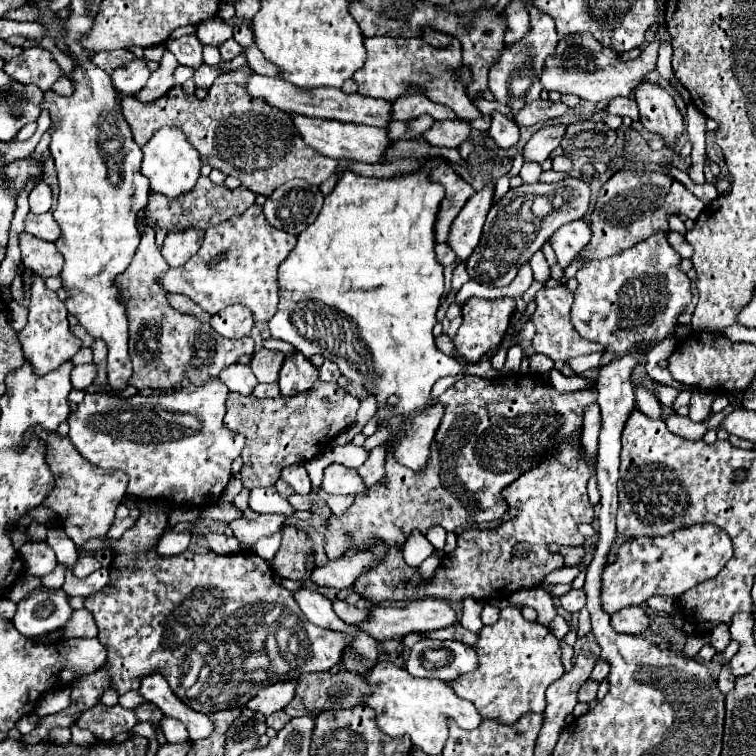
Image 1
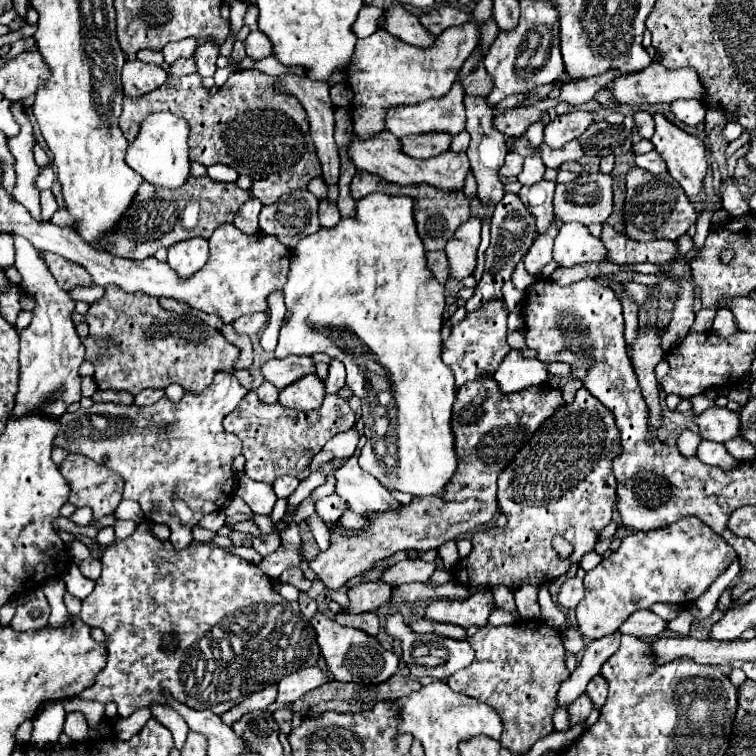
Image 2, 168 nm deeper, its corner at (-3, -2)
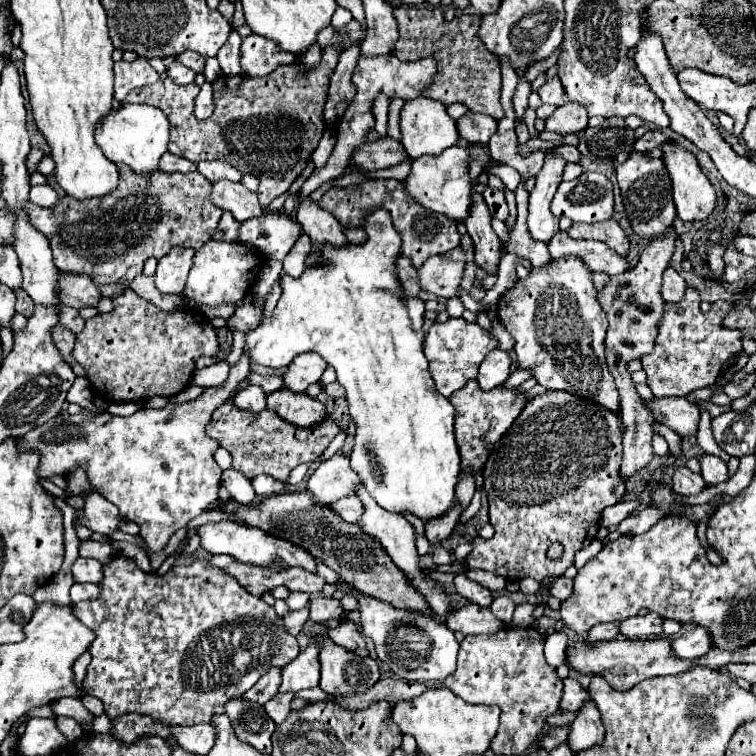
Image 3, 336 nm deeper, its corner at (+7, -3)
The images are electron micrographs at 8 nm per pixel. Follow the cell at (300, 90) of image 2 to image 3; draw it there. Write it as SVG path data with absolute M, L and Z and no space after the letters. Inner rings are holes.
M310 196L304 198L298 206L298 222L302 224L304 234L312 238L312 248L318 248L324 242L330 242L336 246L346 244L340 222L330 212L322 210L318 202L314 202Z

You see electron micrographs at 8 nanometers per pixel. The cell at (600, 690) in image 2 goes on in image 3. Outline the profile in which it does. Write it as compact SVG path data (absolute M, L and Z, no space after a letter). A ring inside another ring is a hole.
M586 700L578 710L576 720L572 722L570 736L568 736L570 748L574 752L580 752L596 744L602 744L602 738L604 738L604 726L600 720L598 706L594 700Z

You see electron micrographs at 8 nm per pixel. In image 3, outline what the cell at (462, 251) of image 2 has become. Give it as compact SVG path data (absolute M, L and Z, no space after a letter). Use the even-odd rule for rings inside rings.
M458 244L458 248L446 252L446 254L436 254L426 260L420 270L420 286L426 292L432 292L440 298L452 298L458 292L462 274L466 268L466 254L464 248Z

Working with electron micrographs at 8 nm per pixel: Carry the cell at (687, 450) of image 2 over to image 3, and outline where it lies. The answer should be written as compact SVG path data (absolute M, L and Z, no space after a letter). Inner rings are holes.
M674 468L674 476L672 476L672 488L674 492L678 494L684 494L684 496L692 496L692 494L698 494L702 488L704 488L704 478L696 472L692 472L690 468Z

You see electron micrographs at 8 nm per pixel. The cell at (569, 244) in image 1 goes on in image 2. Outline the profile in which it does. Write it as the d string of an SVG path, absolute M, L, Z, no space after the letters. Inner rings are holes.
M564 223L554 241L554 261L560 267L608 261L608 251L598 237L592 237L586 225Z

